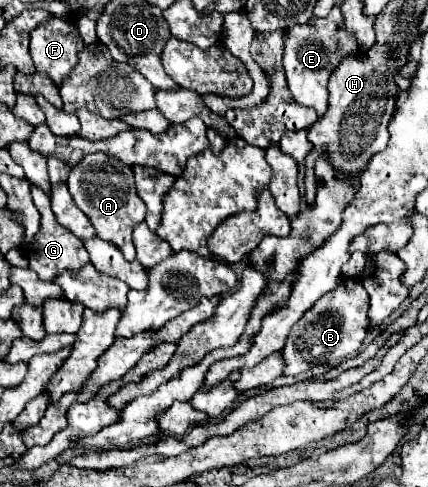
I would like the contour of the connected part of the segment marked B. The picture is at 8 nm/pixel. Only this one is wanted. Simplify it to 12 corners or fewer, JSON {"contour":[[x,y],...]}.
{"contour":[[361,281],[325,293],[289,331],[285,375],[327,371],[369,333]]}

